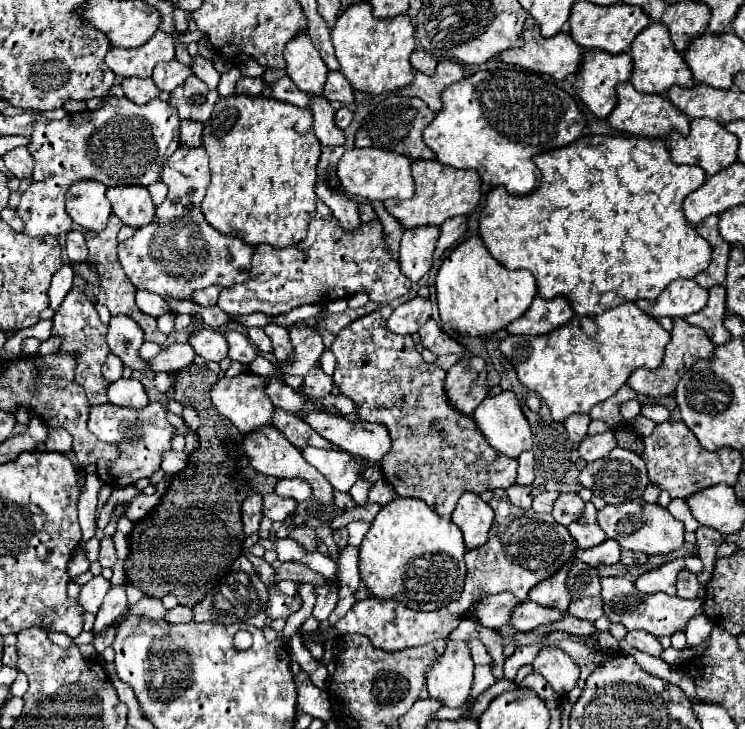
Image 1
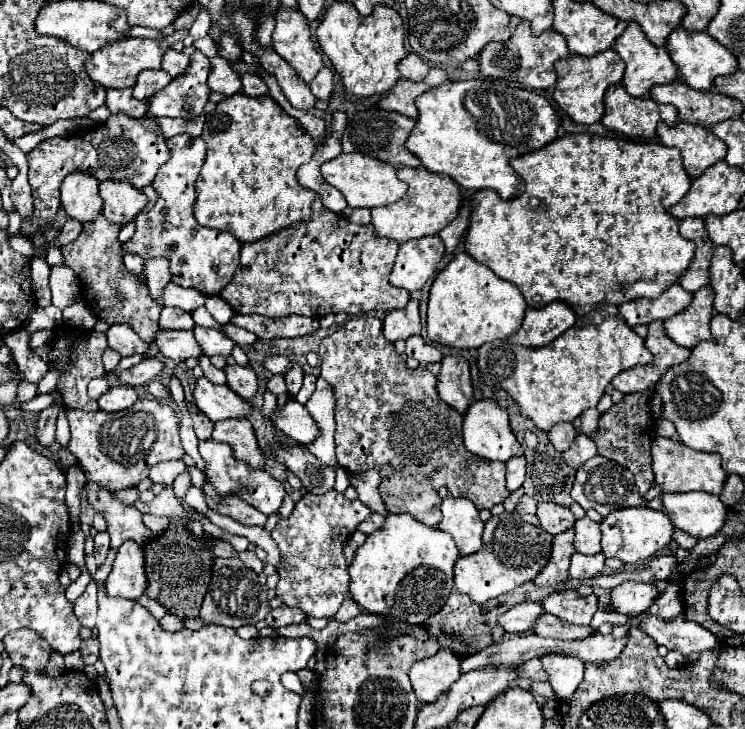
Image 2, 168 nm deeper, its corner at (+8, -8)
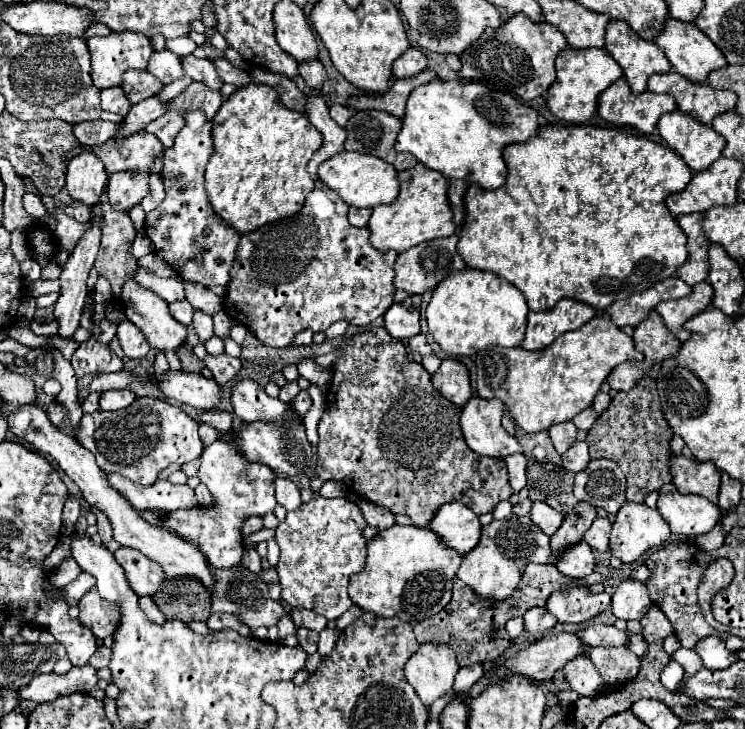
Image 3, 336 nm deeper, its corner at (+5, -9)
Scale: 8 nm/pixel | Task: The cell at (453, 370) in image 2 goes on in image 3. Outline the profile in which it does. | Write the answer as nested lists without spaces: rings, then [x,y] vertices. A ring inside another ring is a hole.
[[[444,359],[440,369],[432,375],[432,385],[456,407],[464,407],[472,397],[470,377],[464,363],[456,359]]]

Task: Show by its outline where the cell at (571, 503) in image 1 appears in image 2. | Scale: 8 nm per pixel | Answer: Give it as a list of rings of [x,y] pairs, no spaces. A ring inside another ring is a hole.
[[[539,502],[537,504],[537,518],[539,518],[541,526],[553,536],[561,534],[563,530],[573,528],[573,524],[575,524],[573,512],[569,508],[553,504],[553,502]]]

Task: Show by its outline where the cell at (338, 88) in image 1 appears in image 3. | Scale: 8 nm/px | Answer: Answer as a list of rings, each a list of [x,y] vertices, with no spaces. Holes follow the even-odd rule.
[[[310,61],[310,63],[302,63],[300,67],[300,75],[306,81],[306,85],[314,87],[314,89],[322,89],[328,73],[324,69],[324,65],[320,61]]]

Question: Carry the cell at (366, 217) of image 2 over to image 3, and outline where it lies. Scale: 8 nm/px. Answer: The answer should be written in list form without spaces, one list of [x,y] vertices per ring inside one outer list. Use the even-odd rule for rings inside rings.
[[[350,207],[350,213],[348,213],[348,219],[350,223],[354,223],[356,227],[366,227],[368,225],[368,219],[370,219],[370,209],[358,209],[358,207]]]

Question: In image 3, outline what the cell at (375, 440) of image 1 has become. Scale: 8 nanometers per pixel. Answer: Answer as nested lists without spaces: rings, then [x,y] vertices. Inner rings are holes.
[[[248,379],[240,381],[232,389],[230,399],[232,399],[232,405],[234,405],[234,413],[246,423],[278,421],[280,417],[284,417],[284,419],[298,417],[296,411],[288,407],[288,403],[268,397],[256,381],[248,381]]]

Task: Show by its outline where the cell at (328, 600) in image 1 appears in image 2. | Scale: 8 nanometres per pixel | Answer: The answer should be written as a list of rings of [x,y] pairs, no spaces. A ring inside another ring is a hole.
[[[335,490],[321,496],[303,496],[295,504],[291,516],[281,518],[271,532],[281,550],[281,562],[277,564],[277,596],[297,598],[297,606],[311,618],[333,618],[349,594],[349,572],[343,546],[369,514],[371,510],[361,500],[347,500]]]

